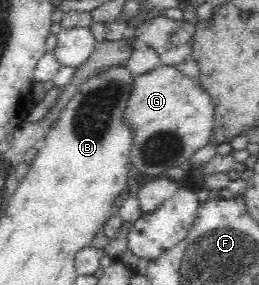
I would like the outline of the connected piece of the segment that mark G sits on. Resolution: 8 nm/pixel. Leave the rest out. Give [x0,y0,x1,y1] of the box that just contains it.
[123,65,214,176]

